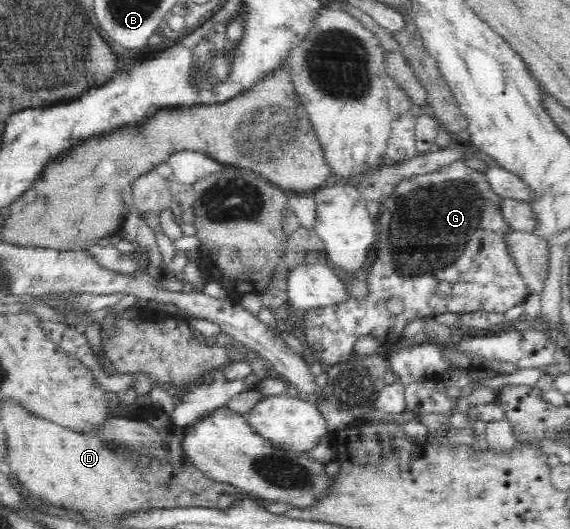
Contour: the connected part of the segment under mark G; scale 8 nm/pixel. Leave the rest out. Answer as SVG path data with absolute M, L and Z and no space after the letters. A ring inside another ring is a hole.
M464 160L455 161L442 167L443 168L439 171L430 174L413 176L411 179L401 182L395 190L393 190L393 192L391 192L388 197L383 200L379 216L377 217L375 223L377 228L377 243L375 244L377 260L375 260L372 266L370 266L365 279L365 282L367 282L367 286L369 287L369 293L365 297L349 297L342 303L307 309L306 312L303 312L301 326L303 327L303 332L305 332L305 338L307 340L306 347L316 360L319 360L325 367L331 365L334 366L341 361L346 361L351 355L355 354L354 344L360 336L373 336L377 339L377 341L379 341L379 345L393 346L393 344L401 342L400 335L403 334L403 328L407 326L407 323L416 318L423 318L427 316L434 317L435 315L443 314L444 312L458 312L462 315L475 311L504 313L512 306L525 302L529 294L531 294L527 283L524 281L523 275L518 271L516 264L511 259L510 252L507 251L507 242L505 238L506 234L512 228L502 217L502 197L491 189L491 186L487 183L487 179L485 179L485 174L467 167ZM439 282L451 283L451 295L441 298L435 294L435 289ZM393 296L401 298L404 304L403 311L397 316L391 314L385 305L389 299L393 298Z

